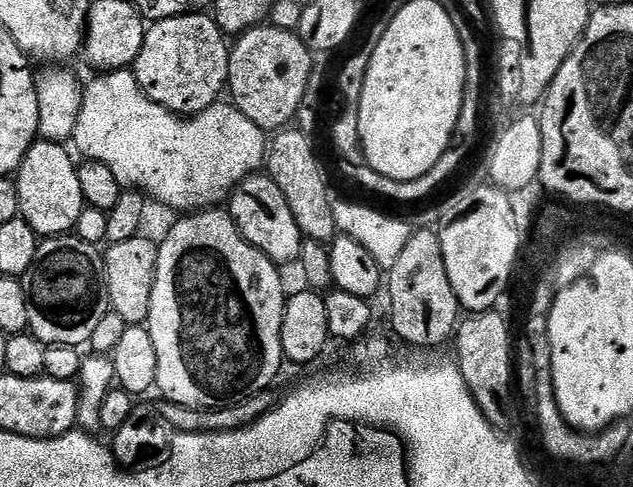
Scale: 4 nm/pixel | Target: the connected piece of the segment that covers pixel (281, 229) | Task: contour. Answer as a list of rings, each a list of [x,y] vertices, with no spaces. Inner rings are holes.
[[[251,175],[243,179],[229,198],[228,212],[240,235],[244,235],[252,247],[256,247],[275,265],[285,267],[289,261],[297,262],[301,258],[302,232],[292,215],[292,207],[288,207],[288,199],[284,199],[280,187],[276,187],[268,175]]]

